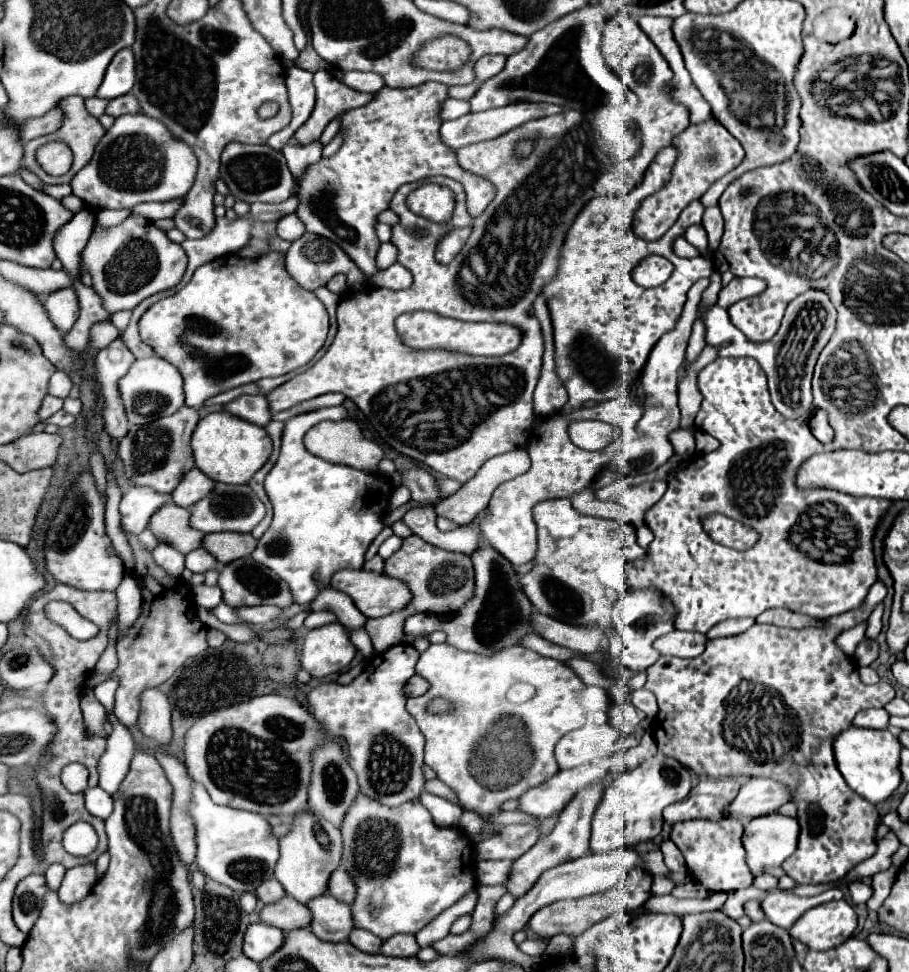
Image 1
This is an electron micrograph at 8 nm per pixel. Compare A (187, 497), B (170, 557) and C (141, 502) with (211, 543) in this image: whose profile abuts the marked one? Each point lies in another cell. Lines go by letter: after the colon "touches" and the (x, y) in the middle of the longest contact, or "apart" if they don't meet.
A: apart
B: apart
C: apart

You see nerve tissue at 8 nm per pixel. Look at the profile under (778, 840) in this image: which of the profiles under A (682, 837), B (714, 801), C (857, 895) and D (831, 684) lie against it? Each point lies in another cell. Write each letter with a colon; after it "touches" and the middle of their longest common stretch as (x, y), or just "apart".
A: touches (744, 853)
B: apart
C: apart
D: touches (797, 841)

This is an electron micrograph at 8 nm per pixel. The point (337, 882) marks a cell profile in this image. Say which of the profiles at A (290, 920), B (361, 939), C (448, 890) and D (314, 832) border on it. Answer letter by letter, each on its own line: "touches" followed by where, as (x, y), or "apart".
A: apart
B: apart
C: touches (353, 882)
D: touches (329, 878)

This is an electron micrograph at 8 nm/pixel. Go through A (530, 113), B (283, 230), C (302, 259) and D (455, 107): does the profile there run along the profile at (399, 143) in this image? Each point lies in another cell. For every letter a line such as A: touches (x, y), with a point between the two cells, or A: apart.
A: touches (442, 141)
B: touches (301, 220)
C: touches (342, 251)
D: touches (440, 109)

